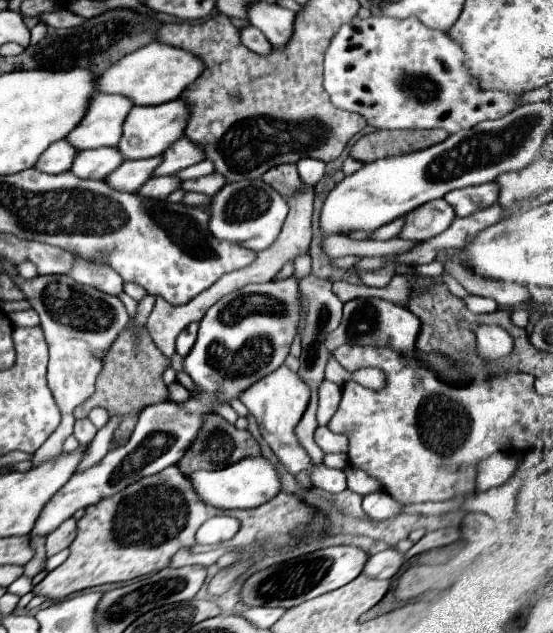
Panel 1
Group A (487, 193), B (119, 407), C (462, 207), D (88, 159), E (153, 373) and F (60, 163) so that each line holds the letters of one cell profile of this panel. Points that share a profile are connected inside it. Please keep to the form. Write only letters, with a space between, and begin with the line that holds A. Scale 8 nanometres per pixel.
A C
B E
D
F

